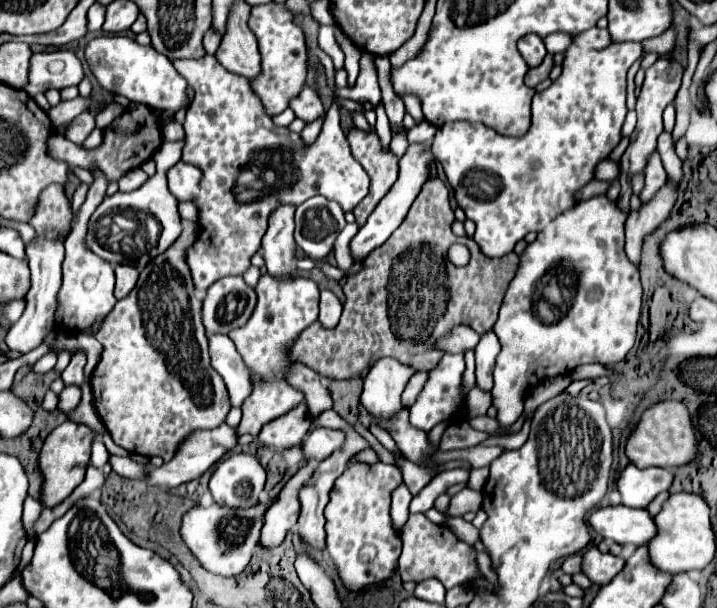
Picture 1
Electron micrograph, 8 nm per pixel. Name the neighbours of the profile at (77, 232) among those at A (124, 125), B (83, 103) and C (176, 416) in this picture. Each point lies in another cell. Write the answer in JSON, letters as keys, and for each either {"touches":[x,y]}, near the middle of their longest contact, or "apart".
{"A":{"touches":[100,170]},"B":"apart","C":{"touches":[111,309]}}

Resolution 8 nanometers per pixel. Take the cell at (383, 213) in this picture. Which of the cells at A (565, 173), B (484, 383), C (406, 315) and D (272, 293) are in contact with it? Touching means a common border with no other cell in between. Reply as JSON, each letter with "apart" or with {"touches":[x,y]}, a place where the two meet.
{"A":{"touches":[431,151]},"B":"apart","C":{"touches":[399,225]},"D":"apart"}

